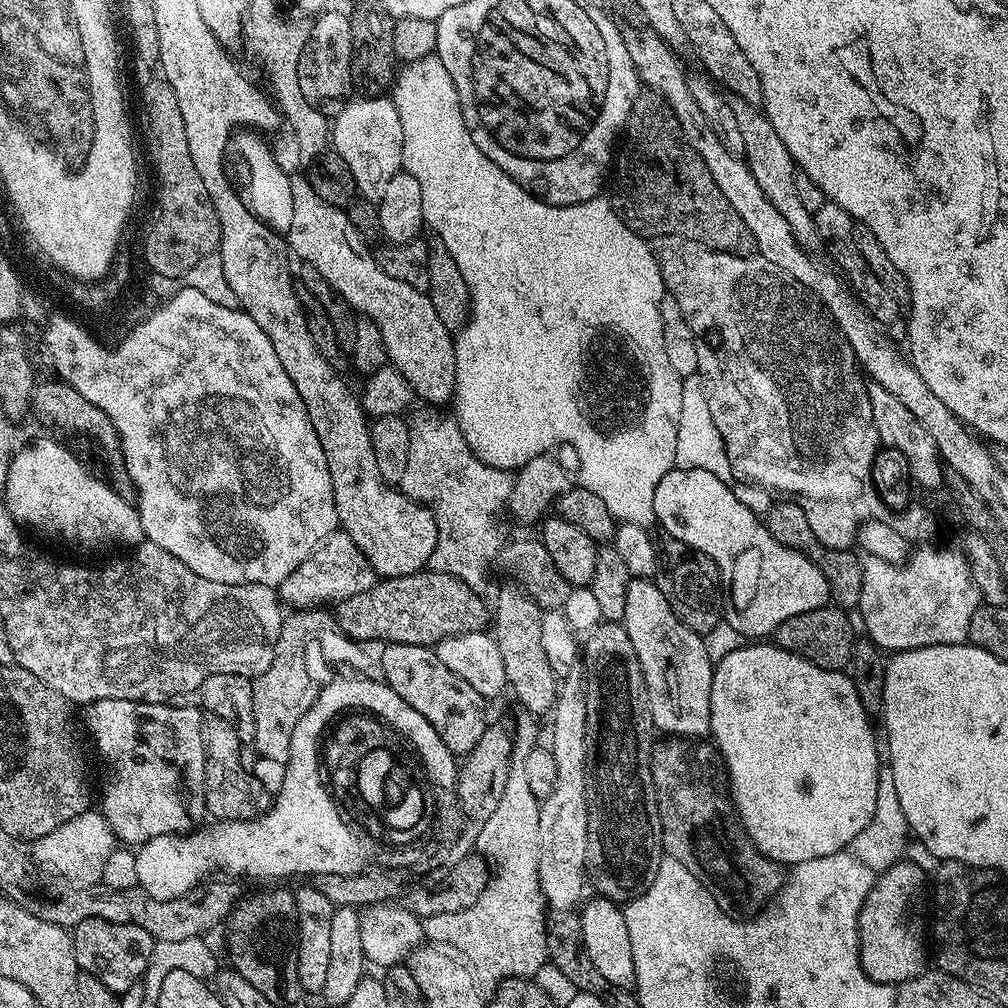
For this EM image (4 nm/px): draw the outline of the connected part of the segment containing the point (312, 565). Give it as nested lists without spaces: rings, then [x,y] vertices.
[[[342,530],[331,532],[312,553],[278,586],[278,595],[285,605],[292,610],[312,610],[317,606],[328,606],[346,598],[354,598],[354,594],[362,594],[375,586],[378,577],[370,562],[366,562],[366,554],[354,546],[354,542]]]

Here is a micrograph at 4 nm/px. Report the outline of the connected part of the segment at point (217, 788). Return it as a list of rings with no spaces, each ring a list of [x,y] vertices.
[[[211,714],[203,717],[204,729],[204,807],[213,821],[252,820],[268,811],[274,799],[273,793],[256,776],[251,776],[240,761],[242,738],[238,730],[226,718]]]

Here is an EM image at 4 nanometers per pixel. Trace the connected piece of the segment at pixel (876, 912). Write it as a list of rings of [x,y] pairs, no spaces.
[[[905,858],[899,860],[894,866],[890,866],[884,872],[877,875],[874,886],[866,894],[866,900],[862,902],[862,910],[858,914],[858,942],[860,943],[860,965],[865,974],[870,977],[874,982],[879,984],[891,984],[899,986],[905,984],[907,980],[918,978],[924,973],[930,964],[930,952],[924,949],[924,936],[926,940],[926,916],[924,920],[924,904],[926,908],[926,876],[924,880],[924,872],[916,864],[911,864],[911,859]]]

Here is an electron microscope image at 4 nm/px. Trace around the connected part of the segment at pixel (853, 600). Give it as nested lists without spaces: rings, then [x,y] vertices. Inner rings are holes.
[[[780,498],[776,505],[766,515],[766,523],[770,534],[782,542],[782,546],[790,546],[790,550],[798,550],[806,554],[822,570],[828,583],[828,594],[833,605],[845,610],[852,610],[859,605],[862,598],[862,560],[855,551],[847,548],[827,548],[814,538],[814,530],[810,530],[810,522],[806,522],[804,507],[791,498]]]

